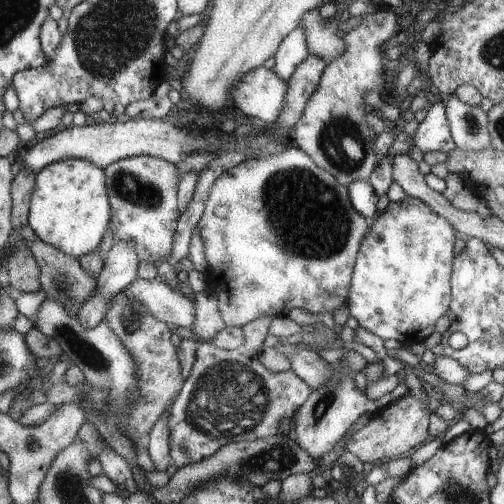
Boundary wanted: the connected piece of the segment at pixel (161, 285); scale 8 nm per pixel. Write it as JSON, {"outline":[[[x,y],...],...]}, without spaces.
{"outline":[[[137,278],[123,292],[144,305],[159,321],[174,324],[181,331],[190,330],[196,322],[197,312],[192,300],[159,278],[152,281]]]}

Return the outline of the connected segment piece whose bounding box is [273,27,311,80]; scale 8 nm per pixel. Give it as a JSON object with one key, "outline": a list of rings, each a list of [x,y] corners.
{"outline":[[[297,27],[281,44],[279,51],[274,56],[276,66],[274,70],[286,80],[294,74],[296,66],[301,64],[311,53],[307,46],[307,33]]]}

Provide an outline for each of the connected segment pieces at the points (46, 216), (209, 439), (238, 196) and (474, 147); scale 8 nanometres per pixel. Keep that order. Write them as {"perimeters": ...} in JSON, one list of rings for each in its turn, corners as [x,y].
{"perimeters":[[[[63,159],[35,175],[29,207],[29,226],[41,242],[80,258],[95,251],[111,222],[111,204],[105,172],[83,159]]],[[[200,343],[195,353],[195,364],[193,365],[192,371],[186,378],[181,392],[176,397],[175,405],[171,408],[171,416],[169,419],[169,456],[171,457],[172,464],[175,464],[177,468],[181,468],[193,463],[199,463],[200,460],[208,459],[210,456],[215,455],[221,447],[236,443],[237,441],[247,442],[259,439],[270,439],[271,437],[281,435],[281,423],[288,421],[288,418],[292,418],[292,416],[296,414],[296,410],[299,410],[306,403],[308,396],[311,395],[311,390],[311,386],[292,369],[278,373],[267,369],[259,360],[259,354],[250,351],[245,345],[241,345],[236,349],[220,349],[211,343]]],[[[291,143],[280,153],[264,155],[263,157],[247,158],[227,169],[213,181],[208,192],[205,208],[198,222],[198,230],[204,242],[206,260],[209,264],[207,273],[208,286],[219,300],[223,324],[225,327],[244,327],[247,323],[255,320],[259,315],[276,317],[286,315],[292,308],[307,310],[312,314],[333,314],[338,308],[350,299],[351,277],[354,275],[355,263],[358,257],[360,244],[370,230],[365,217],[361,215],[350,200],[350,192],[336,177],[328,173],[326,169],[319,168],[318,164],[302,149]]],[[[455,95],[446,100],[447,118],[455,146],[467,151],[482,151],[490,144],[487,114],[480,105],[463,104]]]]}

